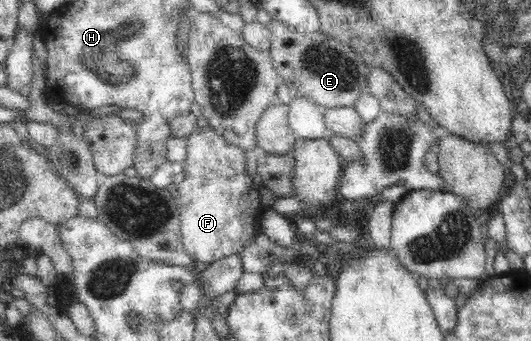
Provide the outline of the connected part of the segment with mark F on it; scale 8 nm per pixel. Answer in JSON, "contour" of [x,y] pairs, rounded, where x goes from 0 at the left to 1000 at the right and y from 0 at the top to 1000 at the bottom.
{"contour":[[[399,372],[371,375],[352,408],[352,466],[343,478],[348,484],[352,519],[333,543],[326,584],[339,619],[339,680],[347,727],[375,780],[382,783],[420,754],[452,745],[465,707],[473,707],[484,686],[484,642],[499,610],[488,584],[488,554],[476,545],[476,522],[461,501],[461,437],[424,416]]]}

